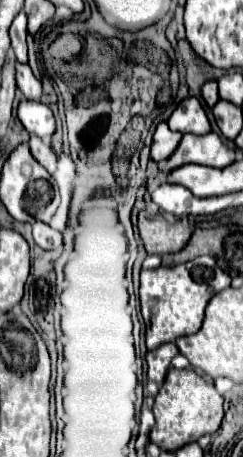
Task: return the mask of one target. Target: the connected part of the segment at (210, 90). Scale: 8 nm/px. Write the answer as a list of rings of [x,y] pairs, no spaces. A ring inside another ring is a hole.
[[[206,82],[202,86],[202,98],[208,108],[212,108],[218,102],[218,84],[216,82]]]

